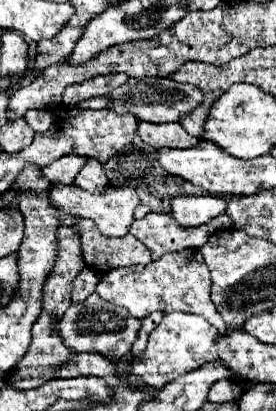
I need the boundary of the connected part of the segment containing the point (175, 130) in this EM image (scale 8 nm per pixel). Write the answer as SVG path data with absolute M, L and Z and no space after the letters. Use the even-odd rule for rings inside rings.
M138 123L138 135L144 143L148 143L154 149L186 149L194 147L200 139L188 135L180 123L164 123L164 125L152 125L152 123Z

